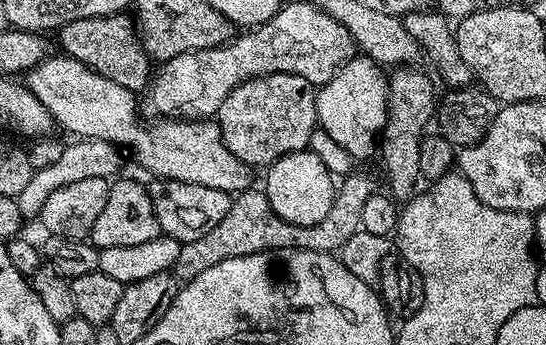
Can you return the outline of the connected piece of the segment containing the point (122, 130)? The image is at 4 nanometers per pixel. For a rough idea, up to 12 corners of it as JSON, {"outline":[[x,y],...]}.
{"outline":[[64,56],[28,71],[60,129],[130,146],[161,180],[231,196],[251,167],[216,121],[144,122],[134,91]]}

